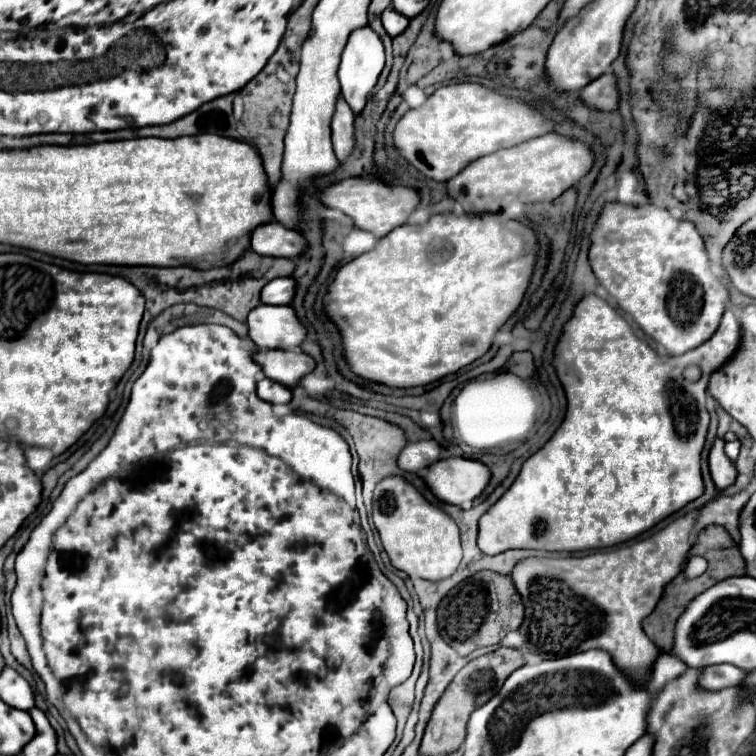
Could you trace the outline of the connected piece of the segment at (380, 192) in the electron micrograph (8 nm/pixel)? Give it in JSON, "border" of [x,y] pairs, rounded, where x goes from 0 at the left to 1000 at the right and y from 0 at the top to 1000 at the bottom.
{"border":[[[475,234],[443,239],[443,242],[433,245],[433,247],[427,247],[419,255],[419,263],[430,274],[454,279],[459,287],[467,290],[472,303],[493,308],[499,316],[509,313],[517,303],[533,298],[541,290],[544,279],[554,269],[554,261],[552,261],[552,255],[546,250],[538,250],[538,247],[512,247],[507,242],[491,239],[491,237],[475,237]]]}

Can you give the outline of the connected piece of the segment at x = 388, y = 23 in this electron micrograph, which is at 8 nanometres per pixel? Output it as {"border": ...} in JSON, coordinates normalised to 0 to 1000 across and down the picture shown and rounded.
{"border":[[[509,12],[509,17],[504,20],[504,25],[507,25],[509,41],[512,41],[517,49],[533,44],[533,41],[538,38],[538,33],[541,33],[541,25],[538,25],[536,20],[525,17],[522,12]]]}

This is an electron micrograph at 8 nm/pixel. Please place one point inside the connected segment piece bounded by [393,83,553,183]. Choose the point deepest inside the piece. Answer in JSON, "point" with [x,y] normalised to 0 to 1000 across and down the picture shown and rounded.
{"point":[607,163]}

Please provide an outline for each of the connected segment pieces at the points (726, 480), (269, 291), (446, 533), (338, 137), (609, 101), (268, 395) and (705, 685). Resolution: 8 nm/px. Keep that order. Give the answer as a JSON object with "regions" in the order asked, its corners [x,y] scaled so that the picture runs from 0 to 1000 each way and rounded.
{"regions":[[[[946,581],[943,583],[943,591],[938,597],[938,623],[940,623],[940,634],[943,634],[946,644],[954,647],[954,649],[962,647],[964,642],[970,642],[972,639],[972,628],[975,628],[972,612],[967,612],[959,604],[956,589],[959,589],[956,581]]],[[[388,366],[361,369],[345,385],[345,401],[353,401],[353,403],[382,403],[385,396],[388,396],[388,388],[390,388]]],[[[512,631],[496,644],[493,692],[517,747],[538,758],[544,766],[591,766],[604,755],[612,739],[607,700],[602,689],[589,676],[570,668],[546,642],[541,642],[530,631]]],[[[448,126],[446,144],[438,160],[438,184],[440,184],[440,197],[448,213],[454,213],[467,200],[467,192],[470,192],[467,160],[470,160],[470,152],[464,149],[454,126]]],[[[795,99],[769,118],[769,134],[787,147],[813,147],[819,136],[819,120],[811,99]]],[[[348,501],[345,507],[340,507],[340,522],[351,528],[353,533],[382,533],[385,530],[385,515],[358,501]]],[[[954,877],[954,880],[940,880],[940,882],[930,882],[922,909],[925,911],[938,911],[938,914],[951,914],[956,909],[972,909],[983,901],[985,888],[964,880],[964,877]]]]}

